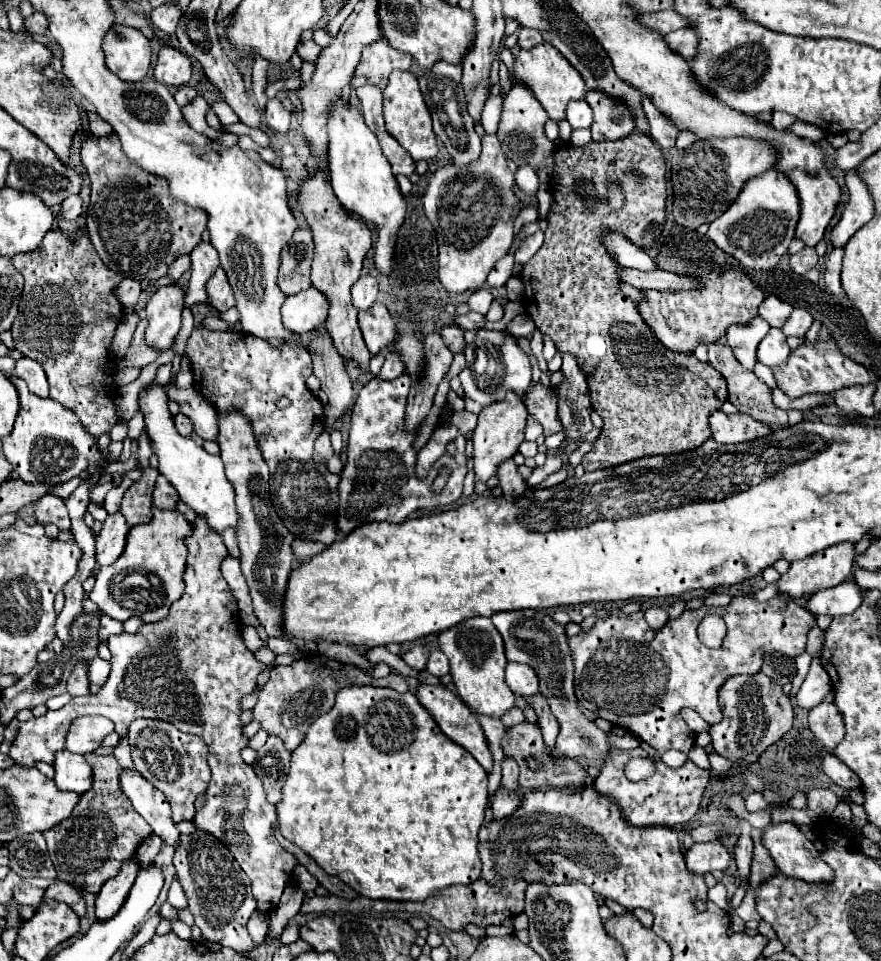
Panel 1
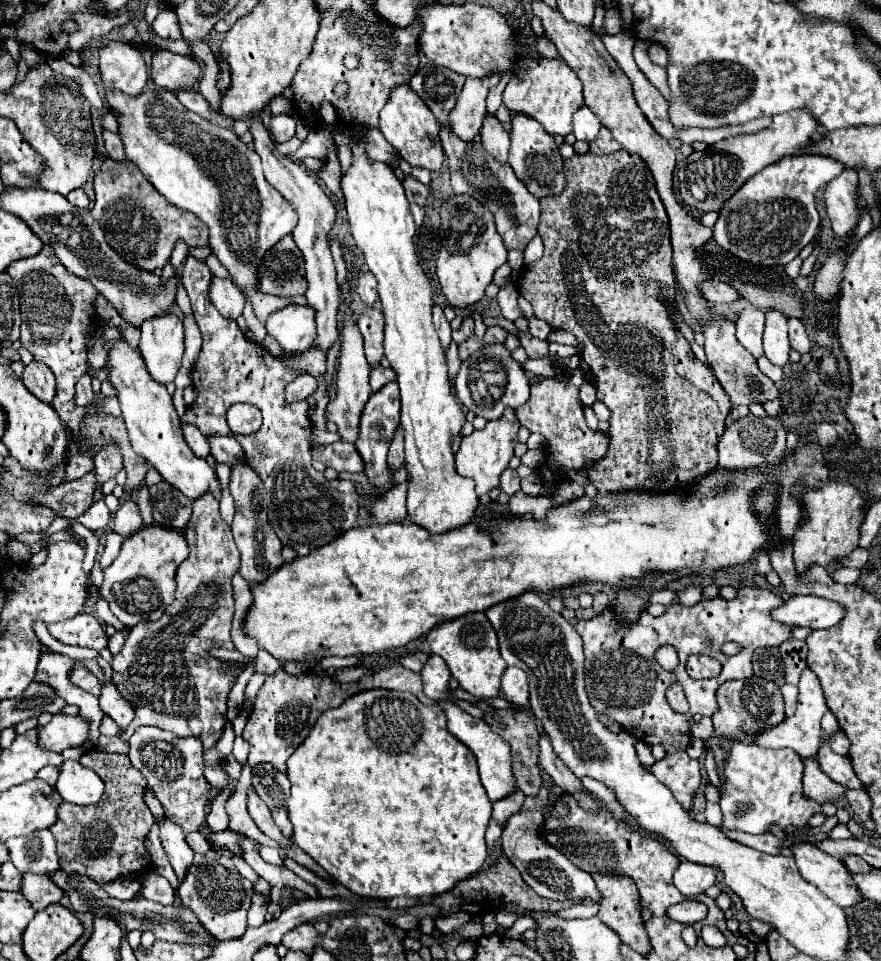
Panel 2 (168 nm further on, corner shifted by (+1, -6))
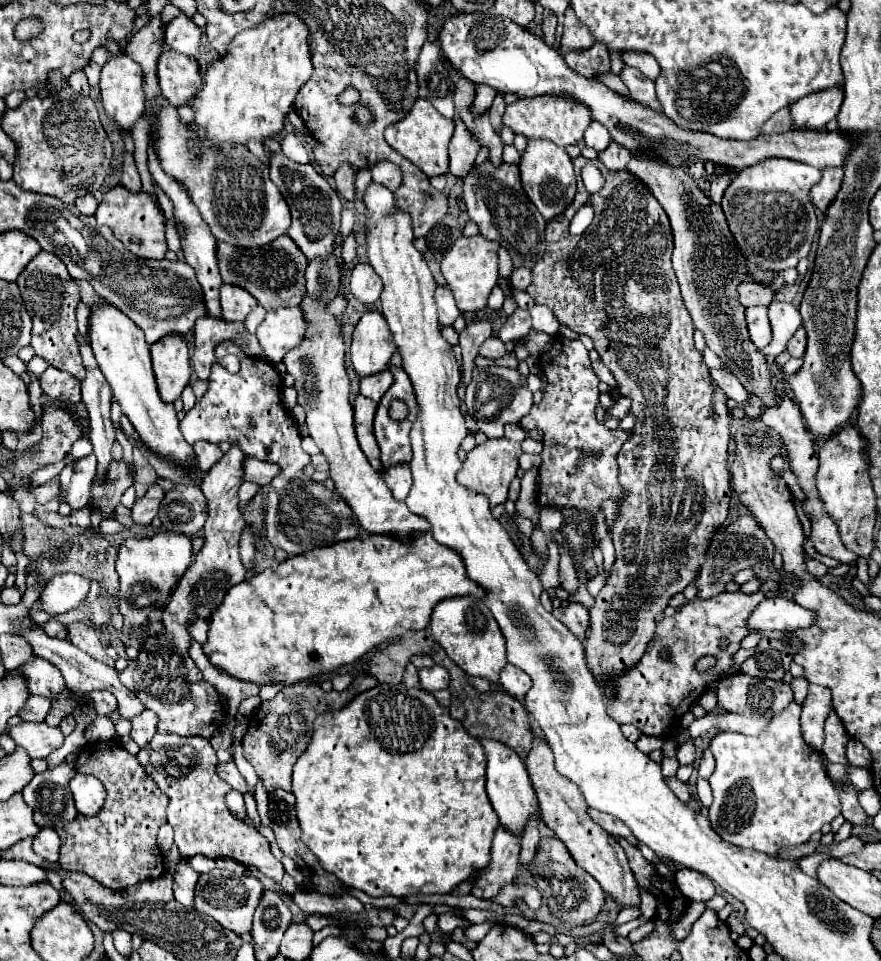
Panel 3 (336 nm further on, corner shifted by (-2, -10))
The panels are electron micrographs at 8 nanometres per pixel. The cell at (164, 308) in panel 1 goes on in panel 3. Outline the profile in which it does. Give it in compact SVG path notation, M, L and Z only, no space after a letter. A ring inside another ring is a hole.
M182 337L160 339L152 345L152 363L162 401L174 403L192 375L186 341Z

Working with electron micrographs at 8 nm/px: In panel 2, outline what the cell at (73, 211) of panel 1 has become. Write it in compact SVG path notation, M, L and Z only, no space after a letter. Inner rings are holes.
M73 189L73 191L67 195L67 199L69 199L69 203L77 205L79 209L87 209L87 205L89 205L89 197L85 195L83 189Z

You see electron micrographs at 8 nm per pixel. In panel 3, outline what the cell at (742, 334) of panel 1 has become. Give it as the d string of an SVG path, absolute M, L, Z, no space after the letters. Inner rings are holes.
M748 307L746 309L746 321L750 329L752 343L762 349L772 341L772 329L768 321L768 309L766 307Z

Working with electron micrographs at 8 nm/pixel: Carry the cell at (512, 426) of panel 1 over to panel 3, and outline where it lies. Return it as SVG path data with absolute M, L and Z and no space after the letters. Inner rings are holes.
M516 423L506 425L506 433L504 433L502 439L486 441L484 445L478 445L472 451L468 451L468 457L462 463L460 475L456 479L460 481L460 485L466 485L468 489L474 489L478 493L484 493L490 499L492 507L500 505L500 503L506 503L510 481L516 477L516 471L520 467L518 465L518 457L522 455L520 443L524 439L526 439L526 431L520 425L516 425Z

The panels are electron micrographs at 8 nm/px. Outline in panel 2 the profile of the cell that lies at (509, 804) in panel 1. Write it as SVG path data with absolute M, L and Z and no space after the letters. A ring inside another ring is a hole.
M521 809L521 813L513 813L513 817L509 817L509 821L503 825L503 835L501 835L503 851L511 859L511 863L517 867L523 881L541 897L559 899L559 901L581 897L581 899L593 899L595 903L599 903L601 893L597 891L593 877L589 873L577 869L573 863L569 863L569 859L565 859L563 853L559 853L557 849L553 849L551 845L545 845L545 841L541 841L541 837L539 837L541 823L543 823L541 811Z

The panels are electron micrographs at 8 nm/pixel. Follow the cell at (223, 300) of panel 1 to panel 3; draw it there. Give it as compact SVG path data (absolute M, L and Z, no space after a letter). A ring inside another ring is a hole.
M222 285L220 303L222 303L222 319L238 323L242 323L246 315L258 305L258 301L248 291L236 285Z

